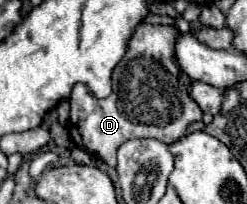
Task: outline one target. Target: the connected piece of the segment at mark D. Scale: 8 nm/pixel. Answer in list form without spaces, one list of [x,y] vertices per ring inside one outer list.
[[[141,24],[135,32],[135,36],[129,42],[127,54],[121,58],[121,62],[115,66],[115,78],[113,78],[113,92],[105,100],[91,98],[87,86],[75,84],[71,92],[71,118],[69,118],[69,134],[77,148],[85,148],[87,152],[95,154],[109,166],[117,166],[117,150],[123,142],[135,140],[135,138],[157,138],[161,142],[173,144],[177,142],[185,132],[187,126],[193,122],[203,120],[203,112],[197,106],[197,102],[189,94],[191,80],[183,70],[179,68],[175,60],[175,42],[179,38],[179,30],[173,26],[153,26],[153,24]]]

